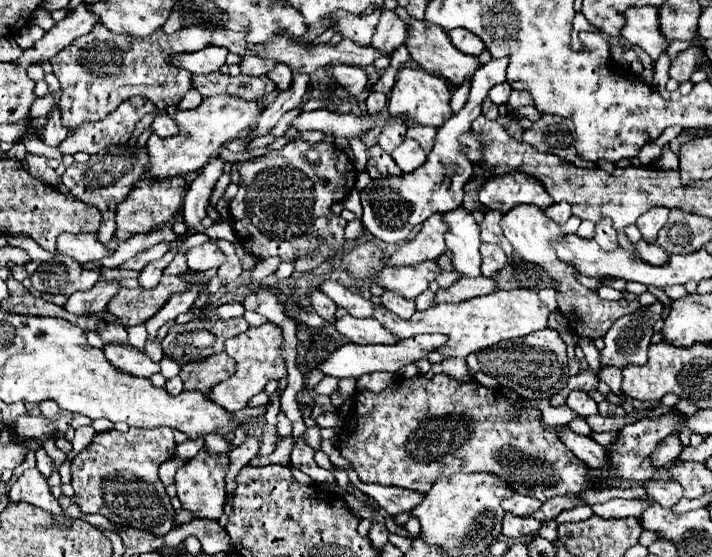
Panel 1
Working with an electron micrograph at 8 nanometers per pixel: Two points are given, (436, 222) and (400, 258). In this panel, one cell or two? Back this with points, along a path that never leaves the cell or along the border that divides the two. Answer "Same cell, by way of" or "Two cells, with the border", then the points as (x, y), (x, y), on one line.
Same cell, by way of (420, 240)

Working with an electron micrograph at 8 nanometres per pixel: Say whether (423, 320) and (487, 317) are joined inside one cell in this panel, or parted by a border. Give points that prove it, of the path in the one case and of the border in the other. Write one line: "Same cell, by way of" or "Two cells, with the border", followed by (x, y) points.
Same cell, by way of (456, 320)

